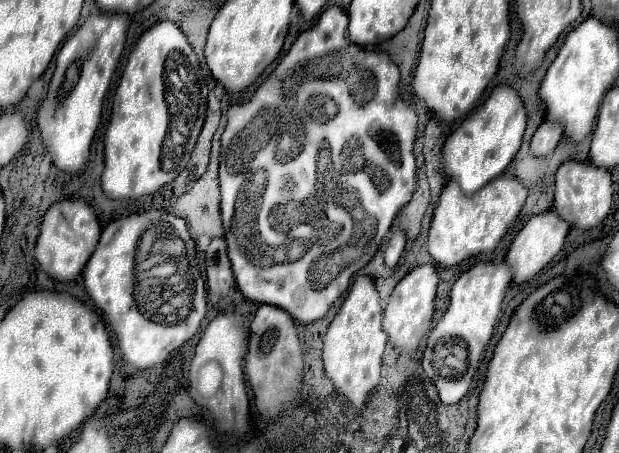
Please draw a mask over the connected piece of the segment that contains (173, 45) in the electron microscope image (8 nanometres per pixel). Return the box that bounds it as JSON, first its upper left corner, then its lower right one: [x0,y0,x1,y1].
[100,22,188,198]

